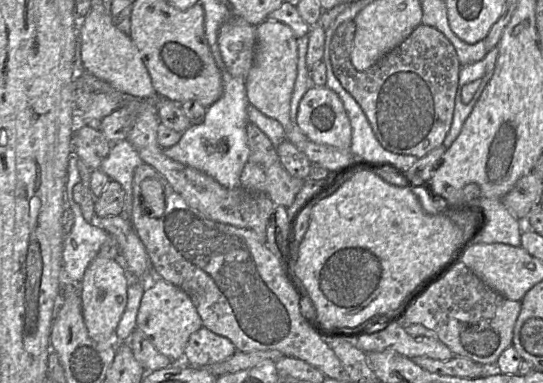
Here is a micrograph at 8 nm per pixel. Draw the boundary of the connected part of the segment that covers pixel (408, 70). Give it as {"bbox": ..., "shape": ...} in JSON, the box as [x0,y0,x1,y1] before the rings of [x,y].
{"bbox":[330,20,461,158],"shape":[[[352,20],[339,25],[331,39],[330,62],[335,77],[362,108],[379,143],[393,153],[417,158],[441,146],[452,124],[461,68],[457,52],[449,39],[436,28],[421,23],[401,44],[374,65],[358,71],[350,58],[355,32],[356,25]]]}

